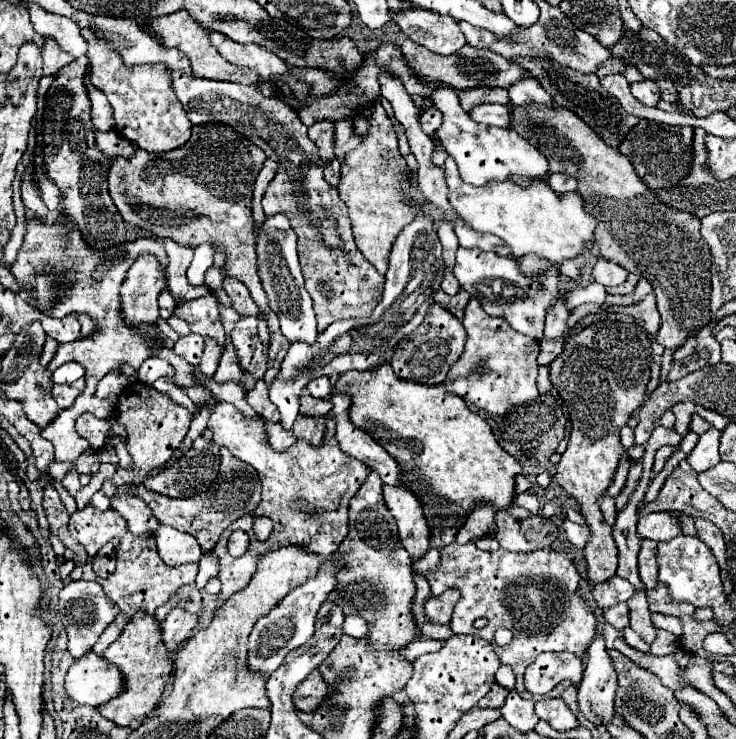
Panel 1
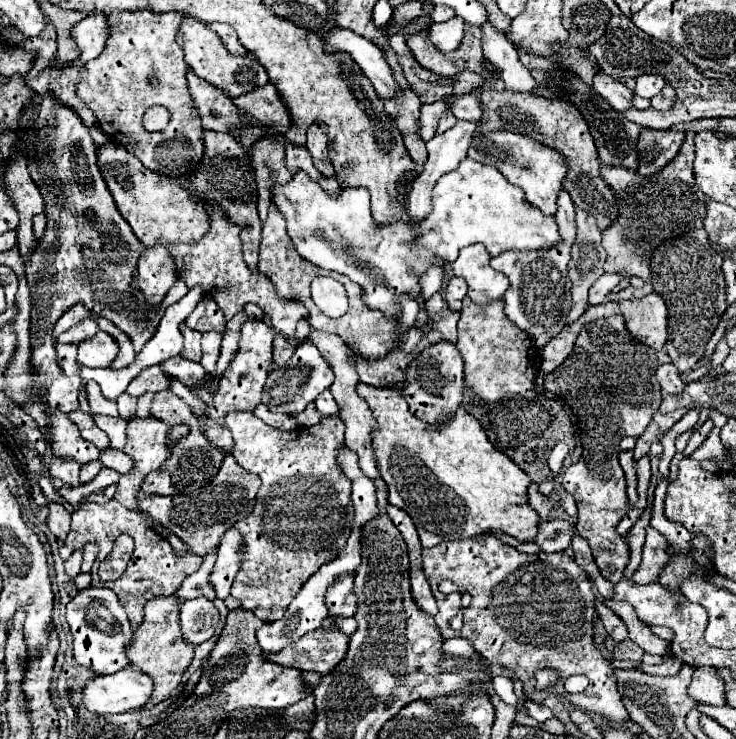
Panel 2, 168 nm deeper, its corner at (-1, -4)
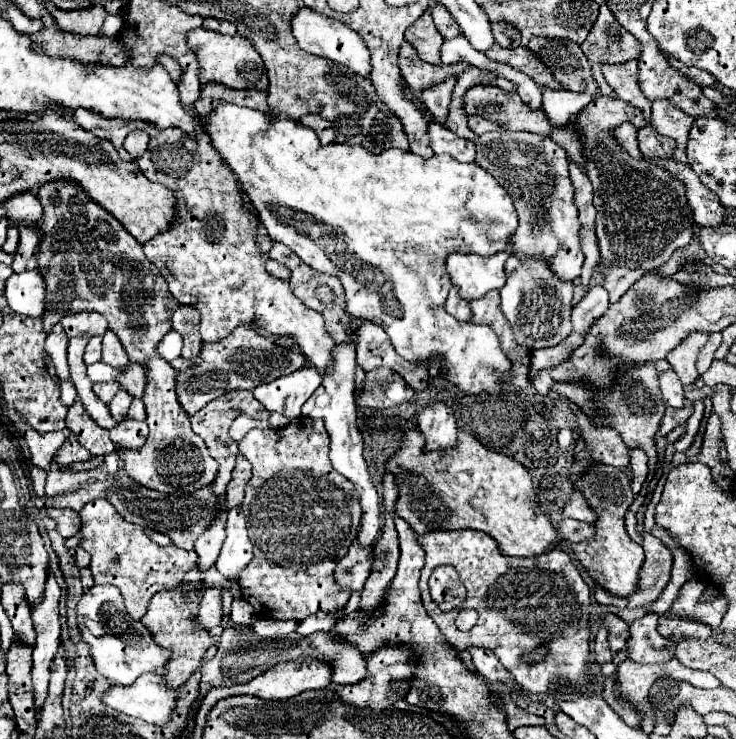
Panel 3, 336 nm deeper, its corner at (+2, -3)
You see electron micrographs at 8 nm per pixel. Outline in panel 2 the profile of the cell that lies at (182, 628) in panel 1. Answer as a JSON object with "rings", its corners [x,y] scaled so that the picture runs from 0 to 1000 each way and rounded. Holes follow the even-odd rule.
{"rings":[[[264,811],[247,816],[245,824],[245,848],[247,862],[258,873],[272,873],[274,867],[291,859],[291,851],[299,840],[296,824],[283,811]]]}

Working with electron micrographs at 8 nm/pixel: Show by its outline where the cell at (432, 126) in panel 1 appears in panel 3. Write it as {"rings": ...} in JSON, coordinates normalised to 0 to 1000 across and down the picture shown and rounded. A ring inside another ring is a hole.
{"rings":[[[605,106],[602,111],[583,116],[586,122],[575,124],[575,127],[580,127],[580,133],[577,133],[580,149],[594,162],[605,162],[605,157],[607,157],[607,146],[610,146],[610,138],[613,138],[615,116],[618,116],[618,106]]]}

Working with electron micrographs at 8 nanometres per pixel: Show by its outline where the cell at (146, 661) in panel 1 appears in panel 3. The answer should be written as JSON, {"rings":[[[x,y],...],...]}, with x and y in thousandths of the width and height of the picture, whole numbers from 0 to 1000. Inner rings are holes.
{"rings":[[[265,763],[262,771],[251,777],[249,793],[240,793],[232,798],[219,798],[216,804],[211,804],[200,831],[192,836],[192,842],[205,853],[211,869],[216,869],[216,874],[232,877],[232,896],[227,896],[227,901],[224,901],[227,926],[232,931],[249,928],[254,923],[254,917],[268,907],[276,885],[287,874],[295,871],[295,866],[268,842],[268,825],[270,825],[270,815],[276,809],[276,798],[279,798],[279,790],[270,777],[270,769]]]}

